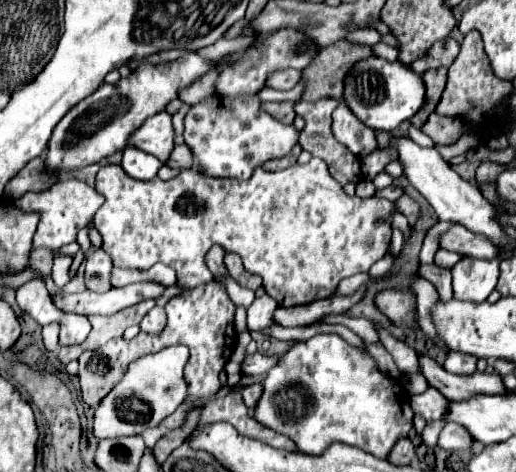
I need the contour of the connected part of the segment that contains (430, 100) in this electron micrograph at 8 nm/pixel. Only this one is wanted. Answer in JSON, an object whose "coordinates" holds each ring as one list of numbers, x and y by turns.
{"coordinates":[[441,67,441,69,429,69,423,73,423,81,425,81,425,105,419,109,419,113,415,113,411,117,411,123,415,127,423,127,423,123,427,121,429,113,437,107,439,99,441,99,441,93,445,89,445,77,447,77,447,69]]}

